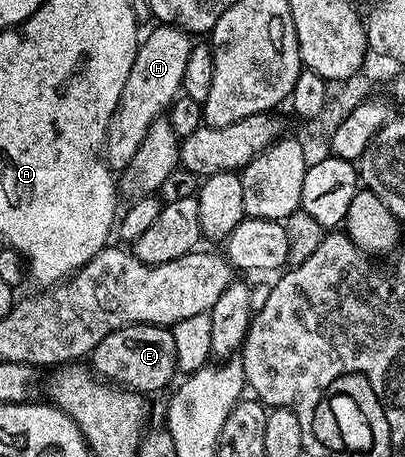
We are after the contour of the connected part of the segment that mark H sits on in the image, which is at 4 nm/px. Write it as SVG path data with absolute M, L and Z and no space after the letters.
M165 25L155 28L147 39L145 36L139 42L136 61L132 61L132 73L128 73L128 81L124 81L124 93L120 93L118 108L108 125L104 158L115 173L125 172L129 167L132 157L136 157L136 149L144 145L148 129L169 112L182 89L184 68L188 65L192 46L191 32Z

